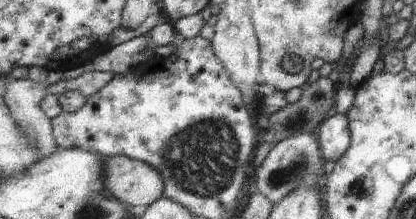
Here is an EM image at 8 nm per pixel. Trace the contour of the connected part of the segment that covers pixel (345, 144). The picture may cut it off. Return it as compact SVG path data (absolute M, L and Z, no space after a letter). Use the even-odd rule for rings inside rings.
M332 112L317 129L318 140L326 161L335 164L351 147L350 121L346 114Z

